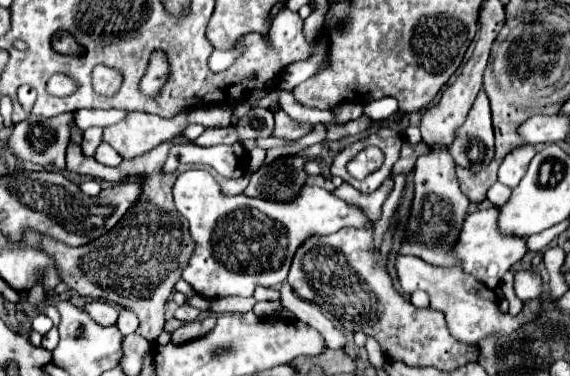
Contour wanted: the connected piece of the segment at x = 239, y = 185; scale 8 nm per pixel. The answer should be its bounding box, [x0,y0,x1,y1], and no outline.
[208,167,250,195]

